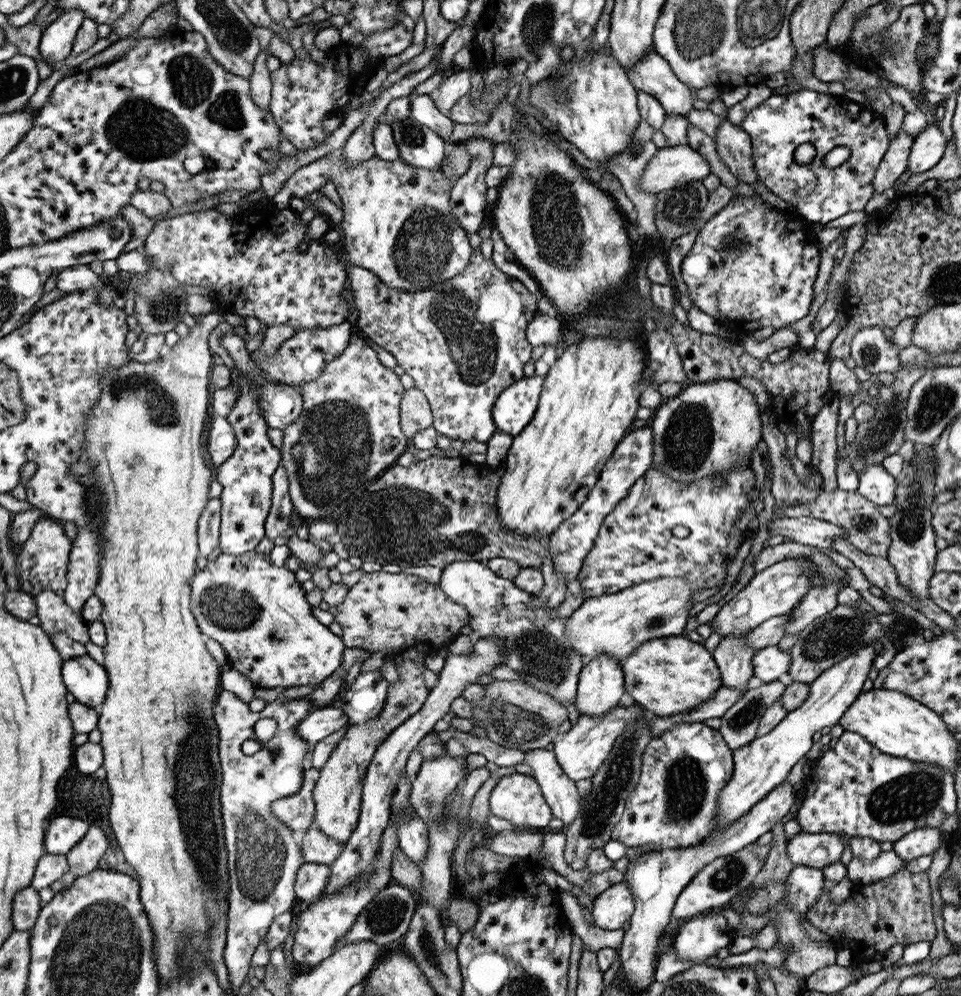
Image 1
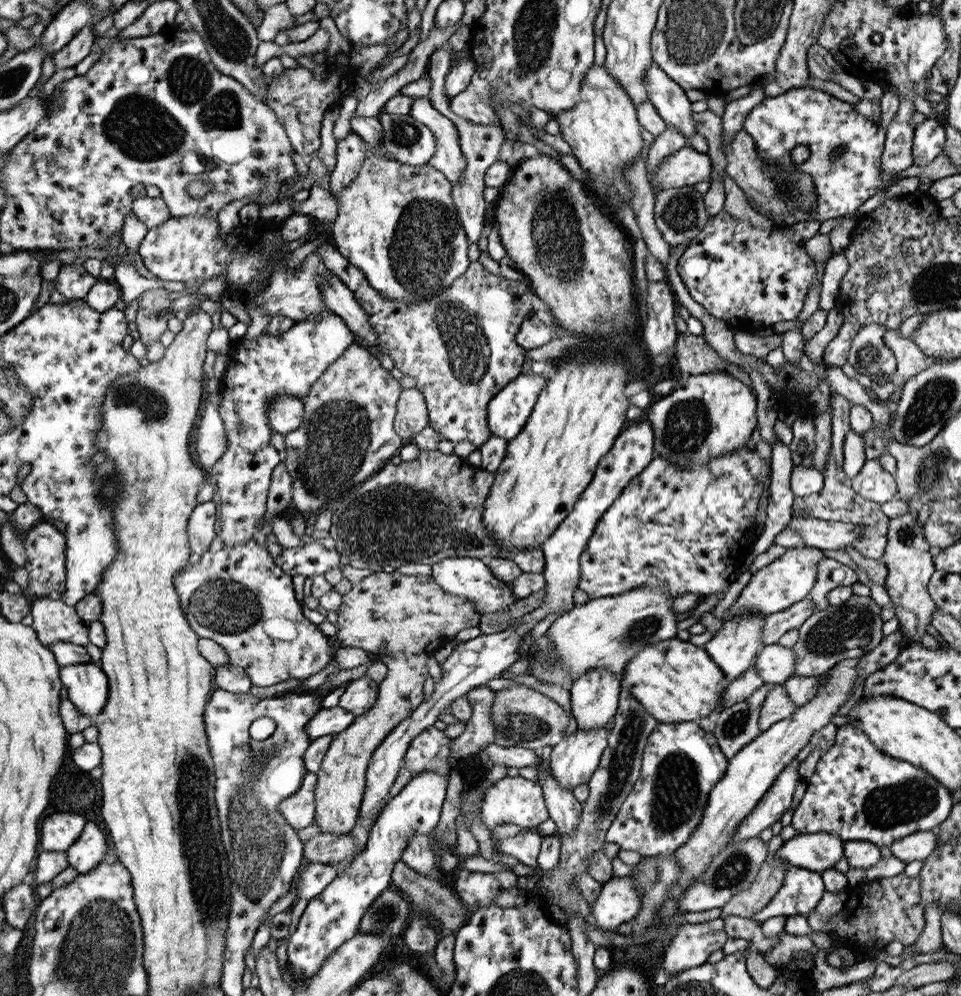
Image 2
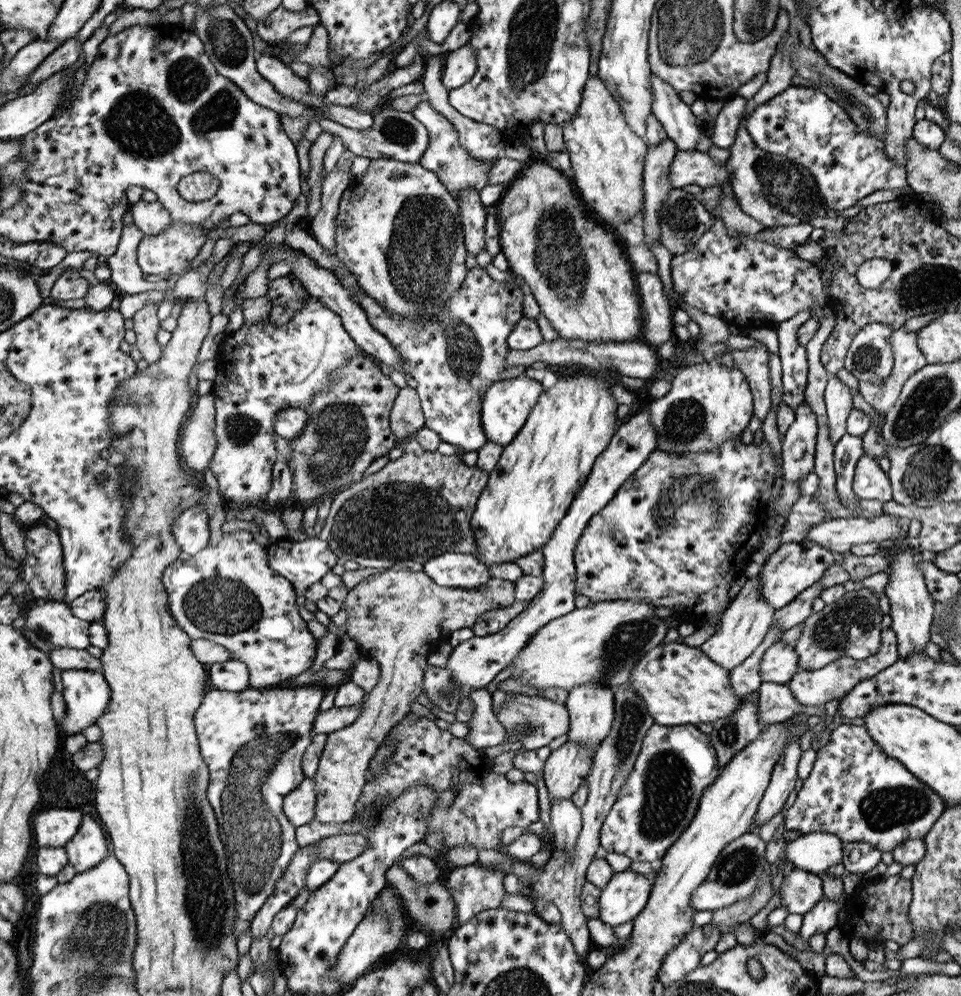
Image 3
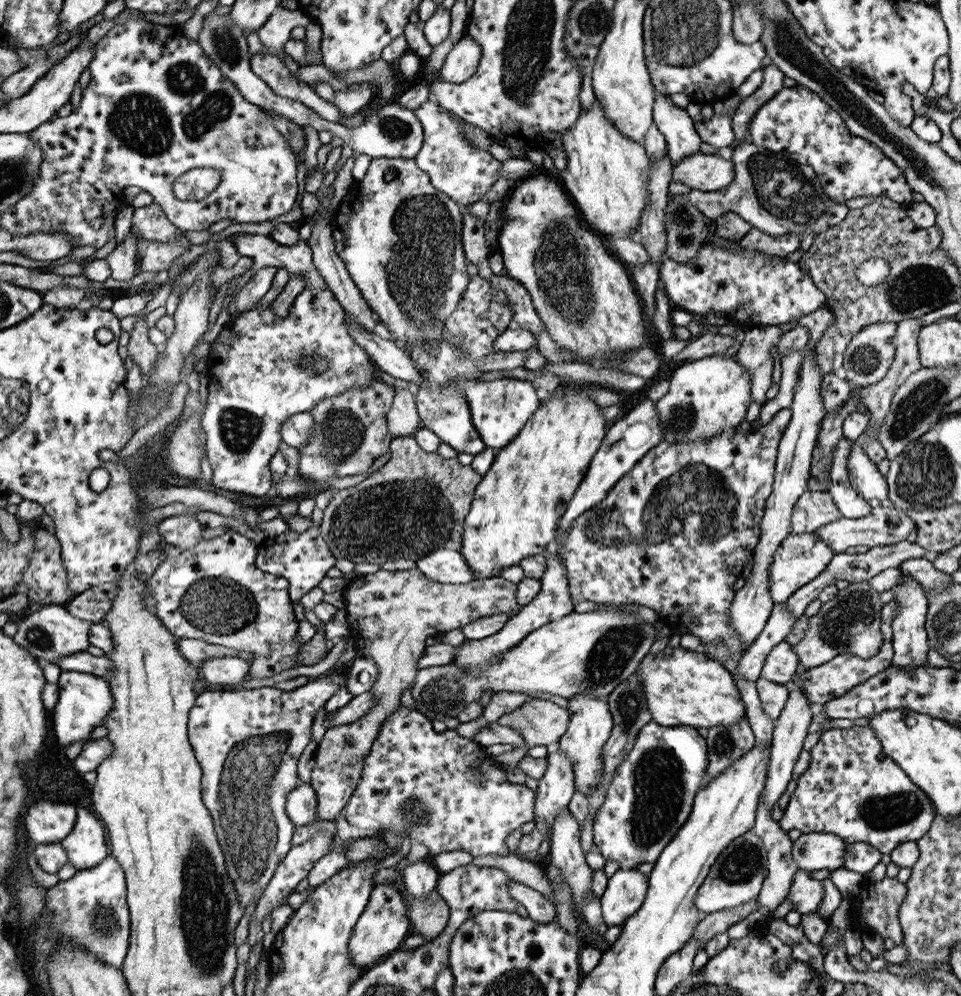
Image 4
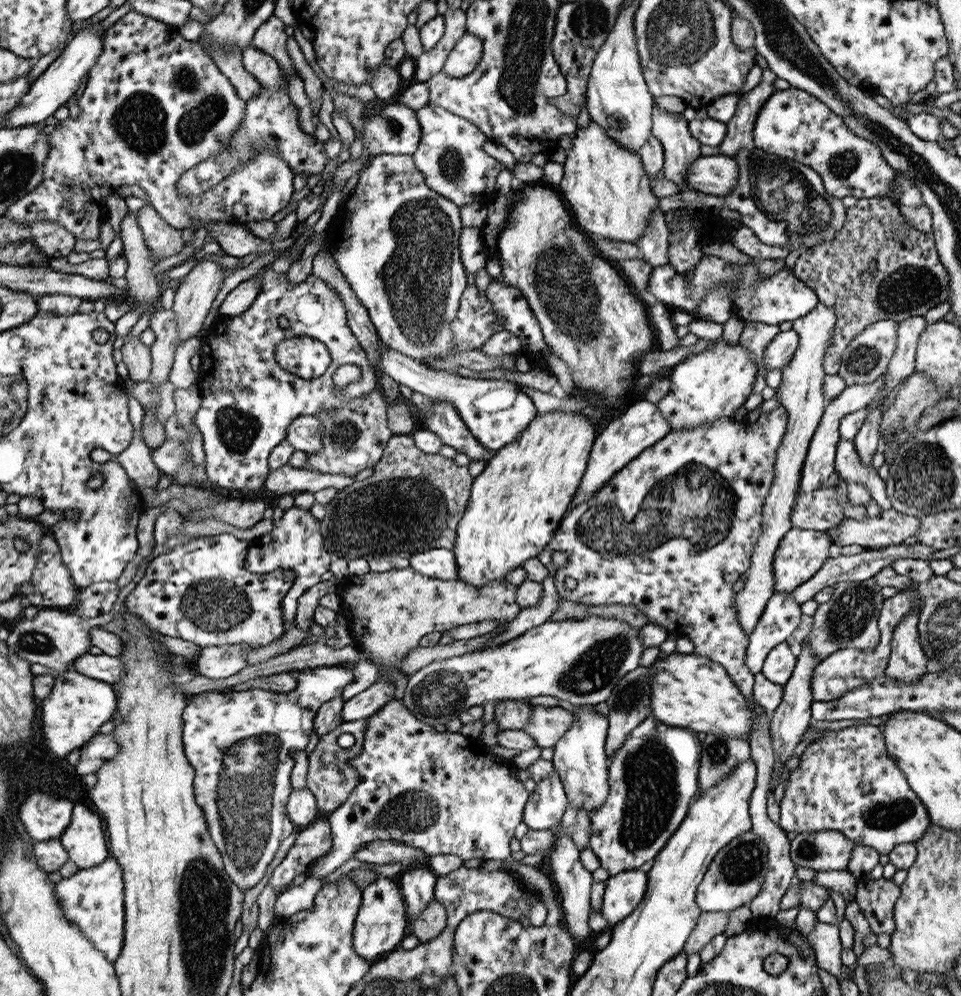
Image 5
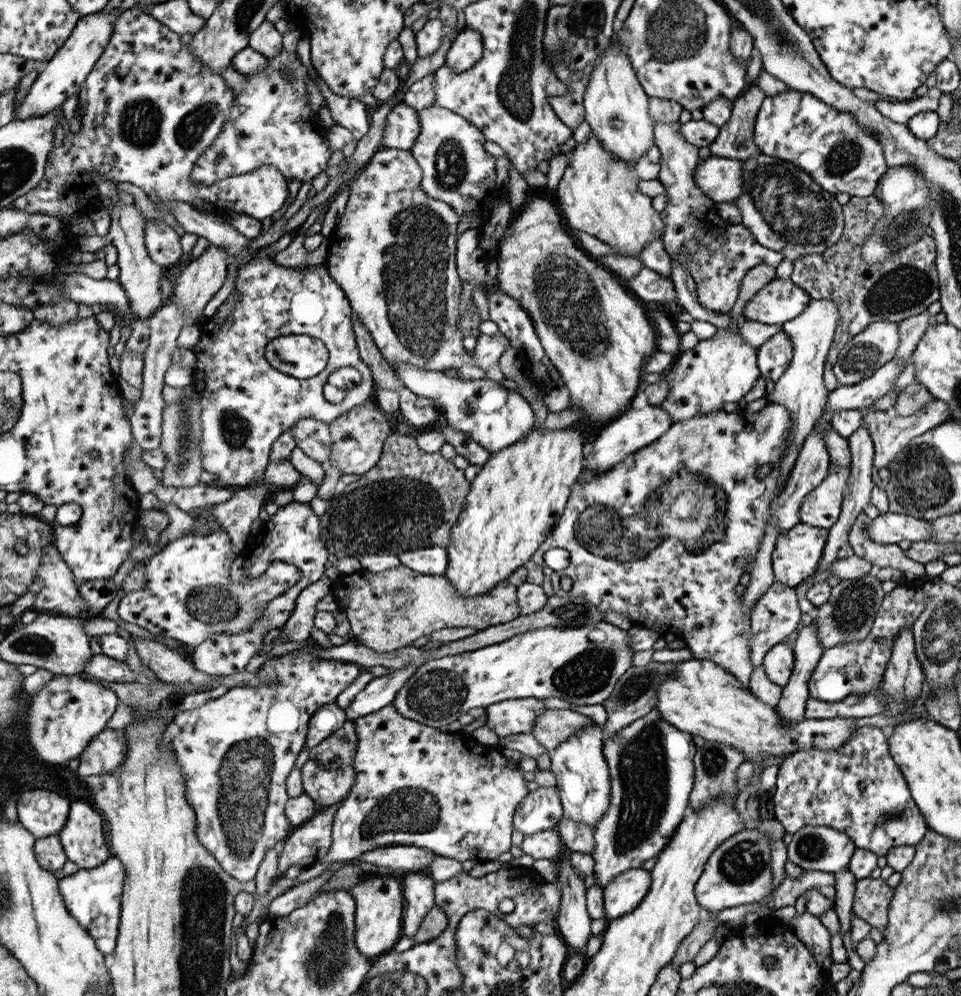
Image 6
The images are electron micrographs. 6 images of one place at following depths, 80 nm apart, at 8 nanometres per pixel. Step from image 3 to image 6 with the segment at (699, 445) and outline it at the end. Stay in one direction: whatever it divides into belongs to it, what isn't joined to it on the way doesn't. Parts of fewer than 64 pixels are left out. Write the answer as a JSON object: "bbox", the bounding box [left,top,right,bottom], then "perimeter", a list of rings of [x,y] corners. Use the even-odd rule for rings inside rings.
{"bbox":[660,329,760,423],"perimeter":[[[718,329],[711,338],[699,341],[691,350],[680,351],[670,372],[665,376],[669,393],[660,406],[670,414],[673,423],[724,411],[723,404],[738,403],[742,396],[752,390],[760,377],[757,348],[747,343],[739,332]]]}

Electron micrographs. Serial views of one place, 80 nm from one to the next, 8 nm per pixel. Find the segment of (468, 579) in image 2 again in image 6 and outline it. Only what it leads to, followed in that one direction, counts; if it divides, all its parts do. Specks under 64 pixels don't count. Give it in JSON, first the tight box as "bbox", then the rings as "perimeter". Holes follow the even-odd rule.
{"bbox":[398,546,448,575],"perimeter":[[[439,546],[400,553],[398,558],[402,565],[425,575],[444,575],[448,564],[446,549]]]}

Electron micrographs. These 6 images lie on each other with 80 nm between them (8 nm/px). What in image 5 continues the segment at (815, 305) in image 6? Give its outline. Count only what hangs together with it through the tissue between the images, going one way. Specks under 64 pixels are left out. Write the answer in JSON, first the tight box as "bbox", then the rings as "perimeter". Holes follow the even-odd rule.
{"bbox":[736,303,836,636],"perimeter":[[[818,303],[810,312],[792,321],[791,329],[795,330],[799,336],[798,348],[791,361],[781,370],[781,383],[775,393],[779,403],[788,412],[787,429],[776,453],[775,479],[763,506],[762,534],[754,547],[754,554],[751,556],[748,579],[744,583],[743,590],[736,595],[736,620],[742,626],[744,634],[748,636],[756,630],[758,620],[764,616],[766,603],[775,591],[774,553],[782,537],[793,527],[791,514],[796,496],[798,496],[804,459],[814,431],[827,407],[828,402],[823,391],[823,380],[827,374],[823,369],[823,360],[836,321],[835,310],[822,303]]]}

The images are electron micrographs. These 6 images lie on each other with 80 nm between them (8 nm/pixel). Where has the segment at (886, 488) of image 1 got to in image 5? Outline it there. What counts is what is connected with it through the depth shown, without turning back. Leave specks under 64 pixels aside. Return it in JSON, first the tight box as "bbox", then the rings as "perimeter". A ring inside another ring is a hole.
{"bbox":[835,437,891,510],"perimeter":[[[840,437],[835,454],[835,470],[846,481],[862,483],[868,487],[872,500],[882,510],[891,508],[891,502],[886,495],[886,482],[880,478],[872,466],[864,466],[859,459],[853,440]]]}

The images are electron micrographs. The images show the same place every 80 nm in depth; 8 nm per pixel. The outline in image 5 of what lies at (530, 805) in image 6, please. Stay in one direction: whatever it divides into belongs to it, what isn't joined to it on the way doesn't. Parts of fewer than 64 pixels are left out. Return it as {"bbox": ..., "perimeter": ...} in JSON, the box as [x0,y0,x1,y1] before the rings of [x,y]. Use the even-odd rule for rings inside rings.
{"bbox":[522,768,569,830],"perimeter":[[[554,768],[542,782],[537,783],[523,807],[522,822],[530,830],[553,830],[559,826],[569,802],[562,779]]]}

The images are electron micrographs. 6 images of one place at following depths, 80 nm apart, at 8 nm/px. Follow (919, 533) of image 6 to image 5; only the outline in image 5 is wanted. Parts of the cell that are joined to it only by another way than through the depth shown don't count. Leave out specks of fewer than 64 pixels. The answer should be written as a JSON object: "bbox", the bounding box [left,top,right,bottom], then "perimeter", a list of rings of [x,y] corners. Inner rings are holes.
{"bbox":[827,508,920,550],"perimeter":[[[888,508],[879,516],[868,516],[866,520],[845,518],[827,533],[835,550],[848,544],[860,544],[868,549],[884,549],[903,543],[906,538],[916,537],[920,523],[919,517]]]}

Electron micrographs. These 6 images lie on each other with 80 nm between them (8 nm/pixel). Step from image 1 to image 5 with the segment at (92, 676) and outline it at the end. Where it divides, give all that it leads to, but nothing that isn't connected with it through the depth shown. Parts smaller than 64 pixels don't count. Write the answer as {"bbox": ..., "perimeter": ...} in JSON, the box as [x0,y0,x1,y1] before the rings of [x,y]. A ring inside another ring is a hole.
{"bbox":[39,670,117,757],"perimeter":[[[76,670],[60,671],[52,692],[39,706],[40,738],[50,755],[68,757],[72,751],[85,747],[99,733],[100,726],[113,718],[116,710],[117,694],[112,685]]]}

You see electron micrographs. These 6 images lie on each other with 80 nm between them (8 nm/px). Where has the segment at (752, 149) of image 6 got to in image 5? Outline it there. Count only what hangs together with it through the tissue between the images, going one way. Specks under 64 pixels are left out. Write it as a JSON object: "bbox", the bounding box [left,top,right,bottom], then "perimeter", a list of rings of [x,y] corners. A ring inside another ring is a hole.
{"bbox":[719,66,777,158],"perimeter":[[[763,66],[761,82],[748,93],[741,94],[734,116],[725,123],[726,137],[719,146],[722,155],[734,158],[742,149],[752,151],[755,148],[752,131],[757,112],[776,91],[772,86],[776,78],[777,76],[769,68]]]}

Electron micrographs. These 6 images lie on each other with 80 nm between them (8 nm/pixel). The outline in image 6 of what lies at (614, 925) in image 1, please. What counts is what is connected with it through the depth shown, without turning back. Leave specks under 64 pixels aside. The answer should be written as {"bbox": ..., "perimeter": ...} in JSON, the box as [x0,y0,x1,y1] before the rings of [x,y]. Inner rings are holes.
{"bbox":[603,867,650,920],"perimeter":[[[642,867],[624,871],[614,877],[603,889],[606,920],[619,919],[632,912],[650,891],[650,871]]]}

